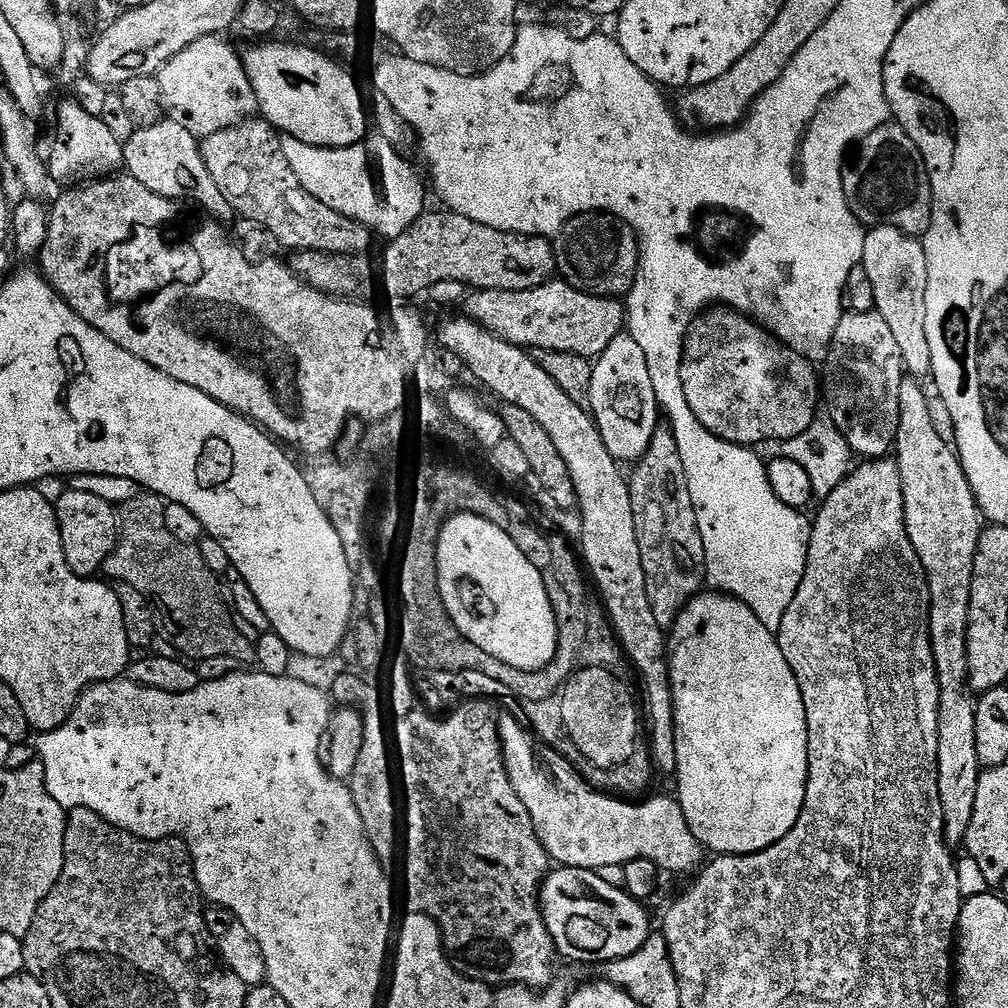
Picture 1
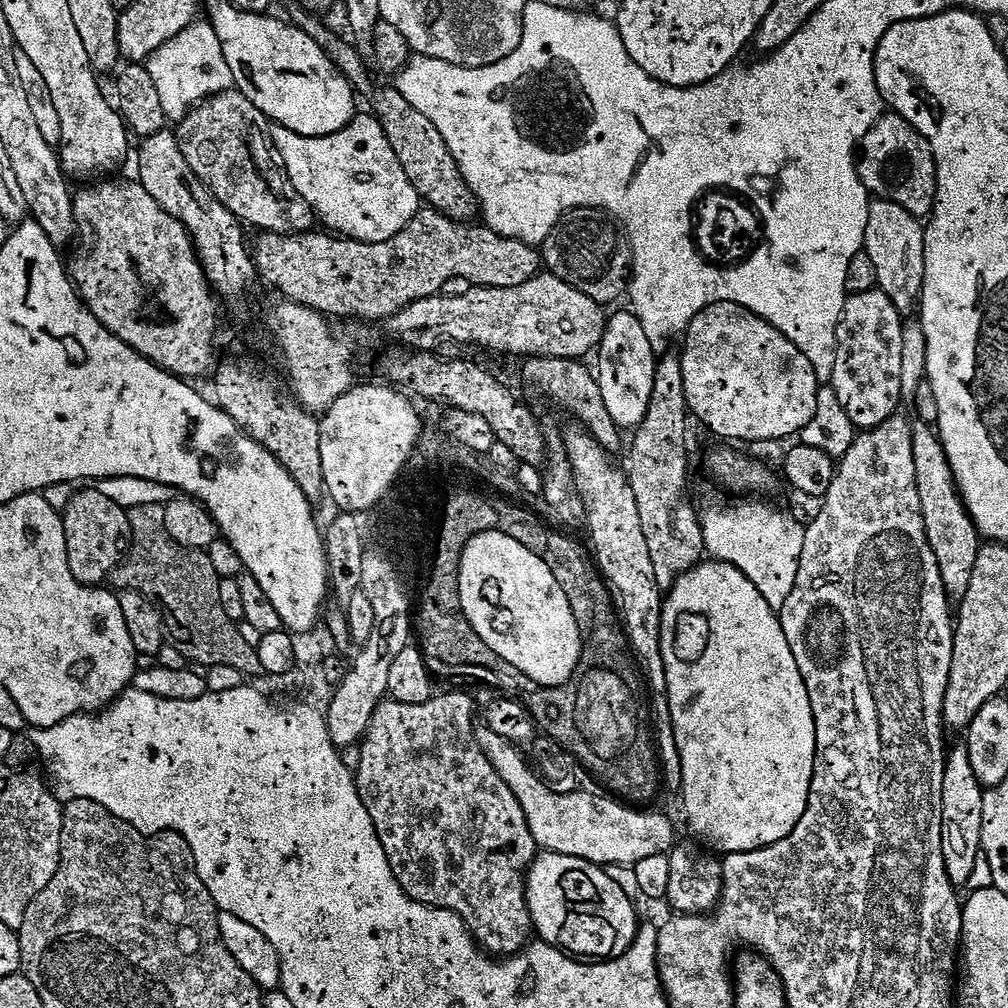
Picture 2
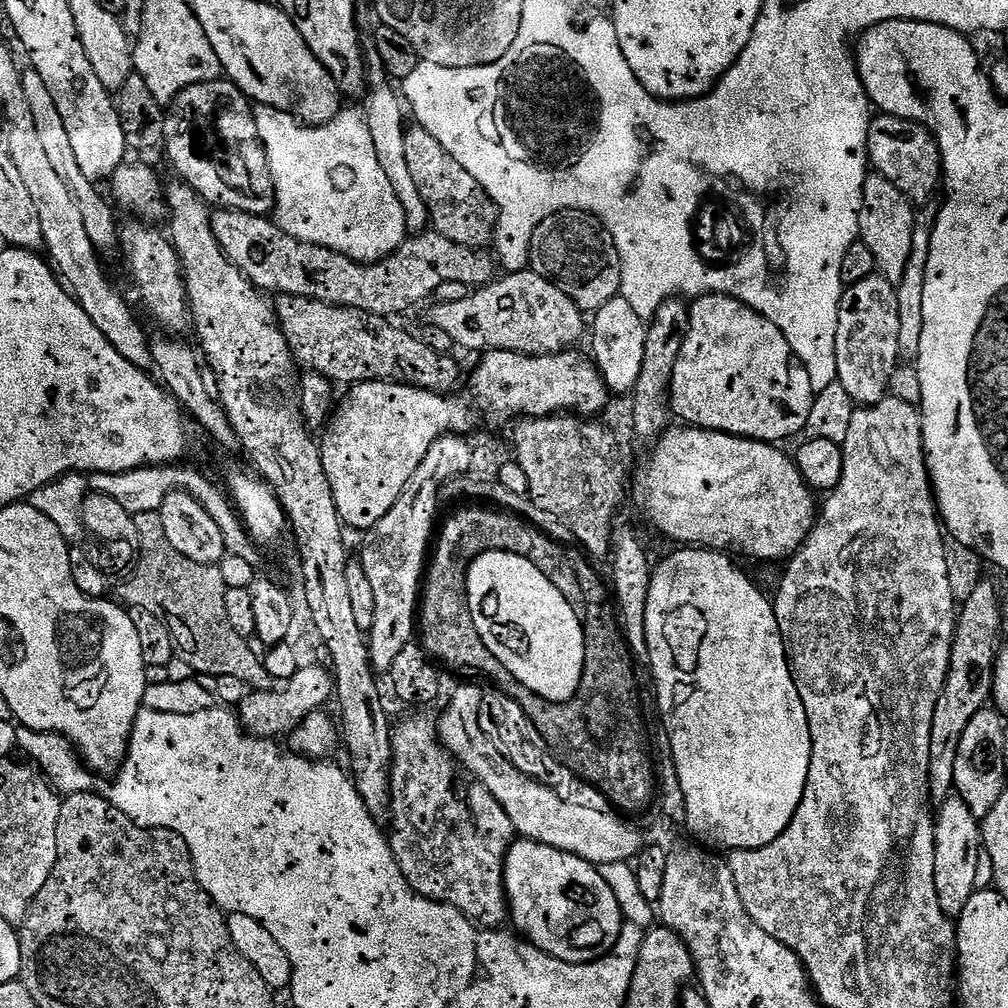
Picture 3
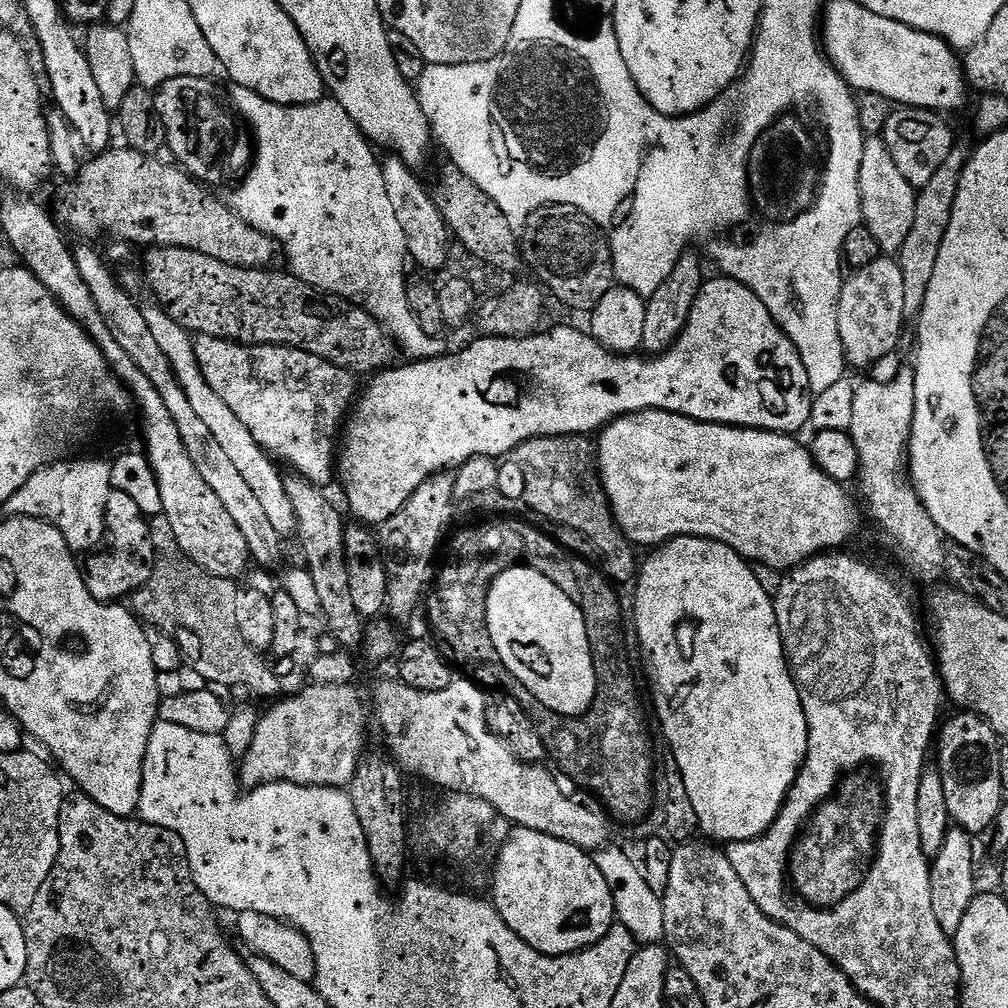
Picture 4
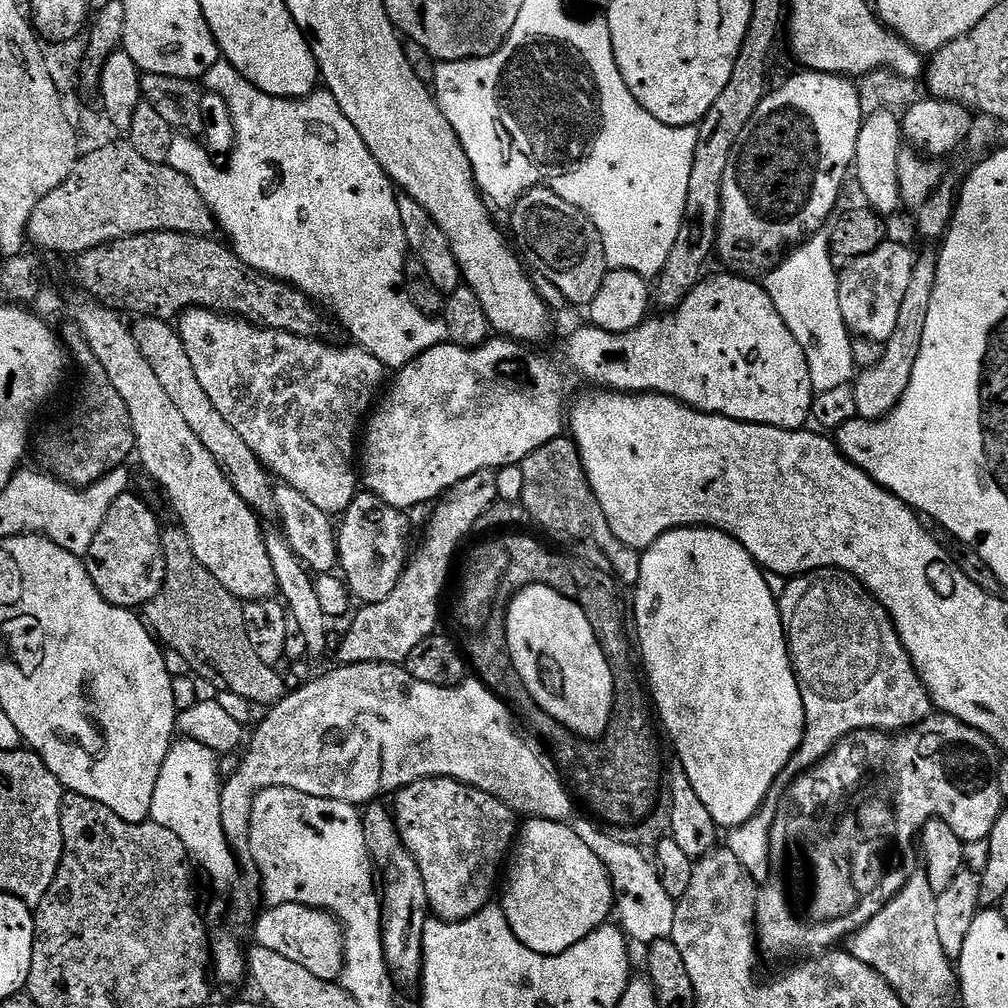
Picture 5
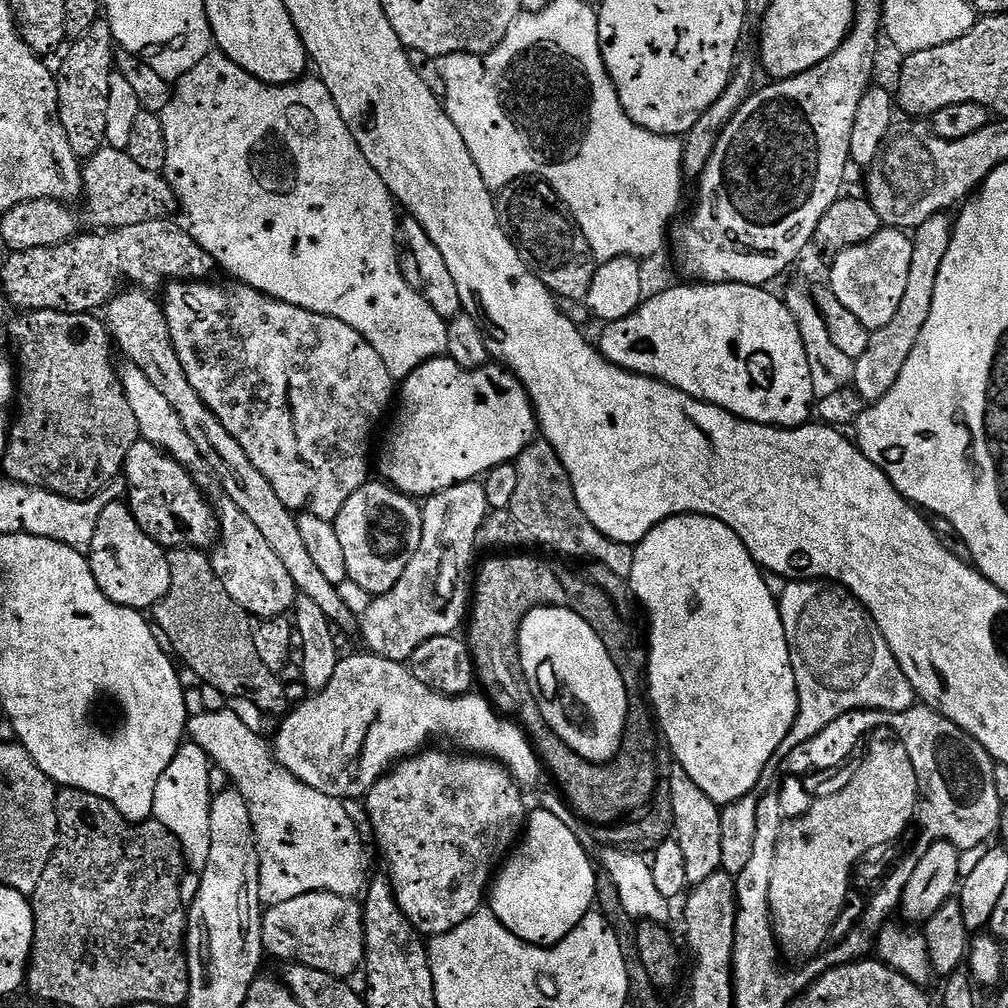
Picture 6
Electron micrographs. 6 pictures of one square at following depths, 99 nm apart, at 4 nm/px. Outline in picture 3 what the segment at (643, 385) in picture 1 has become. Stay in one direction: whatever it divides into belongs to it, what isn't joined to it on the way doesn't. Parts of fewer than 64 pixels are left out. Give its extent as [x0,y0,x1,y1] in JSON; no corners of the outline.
[590,295,646,393]

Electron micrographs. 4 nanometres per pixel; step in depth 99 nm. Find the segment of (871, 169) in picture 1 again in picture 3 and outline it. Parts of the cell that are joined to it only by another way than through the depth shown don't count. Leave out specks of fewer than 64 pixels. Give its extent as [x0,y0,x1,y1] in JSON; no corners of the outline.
[868,115,941,202]

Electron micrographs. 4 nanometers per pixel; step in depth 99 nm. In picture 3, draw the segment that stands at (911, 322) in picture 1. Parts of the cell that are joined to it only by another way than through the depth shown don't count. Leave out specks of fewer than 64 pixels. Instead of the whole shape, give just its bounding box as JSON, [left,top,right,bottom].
[859,174,916,284]

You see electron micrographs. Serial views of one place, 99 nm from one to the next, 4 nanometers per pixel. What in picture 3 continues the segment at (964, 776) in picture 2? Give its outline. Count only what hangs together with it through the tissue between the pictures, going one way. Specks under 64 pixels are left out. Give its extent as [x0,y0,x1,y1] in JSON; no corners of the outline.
[934,794,982,918]

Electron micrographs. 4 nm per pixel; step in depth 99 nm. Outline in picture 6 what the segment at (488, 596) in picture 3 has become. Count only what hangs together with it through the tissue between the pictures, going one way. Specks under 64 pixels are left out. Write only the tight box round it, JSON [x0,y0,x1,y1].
[520,612,628,760]

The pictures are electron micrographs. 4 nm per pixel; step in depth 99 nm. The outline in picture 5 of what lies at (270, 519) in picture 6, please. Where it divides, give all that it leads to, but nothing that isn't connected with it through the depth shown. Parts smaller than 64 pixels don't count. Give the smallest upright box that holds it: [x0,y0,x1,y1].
[131,318,274,517]

